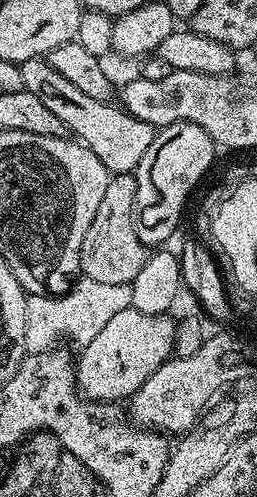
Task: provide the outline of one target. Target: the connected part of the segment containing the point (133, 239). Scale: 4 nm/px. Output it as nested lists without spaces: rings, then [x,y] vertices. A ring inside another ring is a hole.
[[[114,174],[107,184],[107,192],[103,192],[103,200],[99,200],[99,208],[95,212],[95,220],[87,227],[87,236],[83,236],[81,245],[80,273],[91,280],[99,280],[108,284],[131,284],[135,276],[139,276],[139,268],[143,268],[147,257],[147,248],[139,240],[135,221],[135,195],[137,180],[133,174]]]

